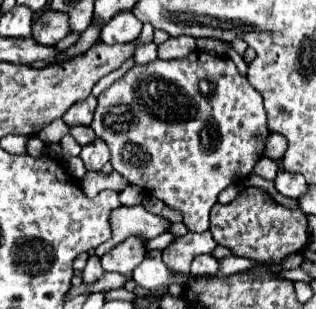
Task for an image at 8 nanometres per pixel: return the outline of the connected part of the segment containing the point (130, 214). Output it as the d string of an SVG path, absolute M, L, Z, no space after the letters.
M135 205L135 207L117 207L115 211L111 211L109 215L111 219L111 239L105 241L103 245L97 247L97 255L101 257L103 253L109 252L111 247L119 245L121 241L125 241L131 235L137 235L137 231L141 231L141 239L153 239L161 233L165 233L169 229L169 223L159 217L149 213L143 205Z

